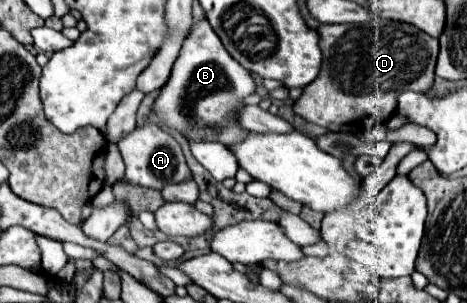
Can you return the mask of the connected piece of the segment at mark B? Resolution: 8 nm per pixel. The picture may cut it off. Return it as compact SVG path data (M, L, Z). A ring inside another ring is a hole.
M207 20L193 24L167 84L165 90L161 88L153 106L167 126L179 130L185 138L219 140L225 146L233 146L245 136L245 130L237 122L237 110L241 98L253 94L255 82L251 74L227 54Z

